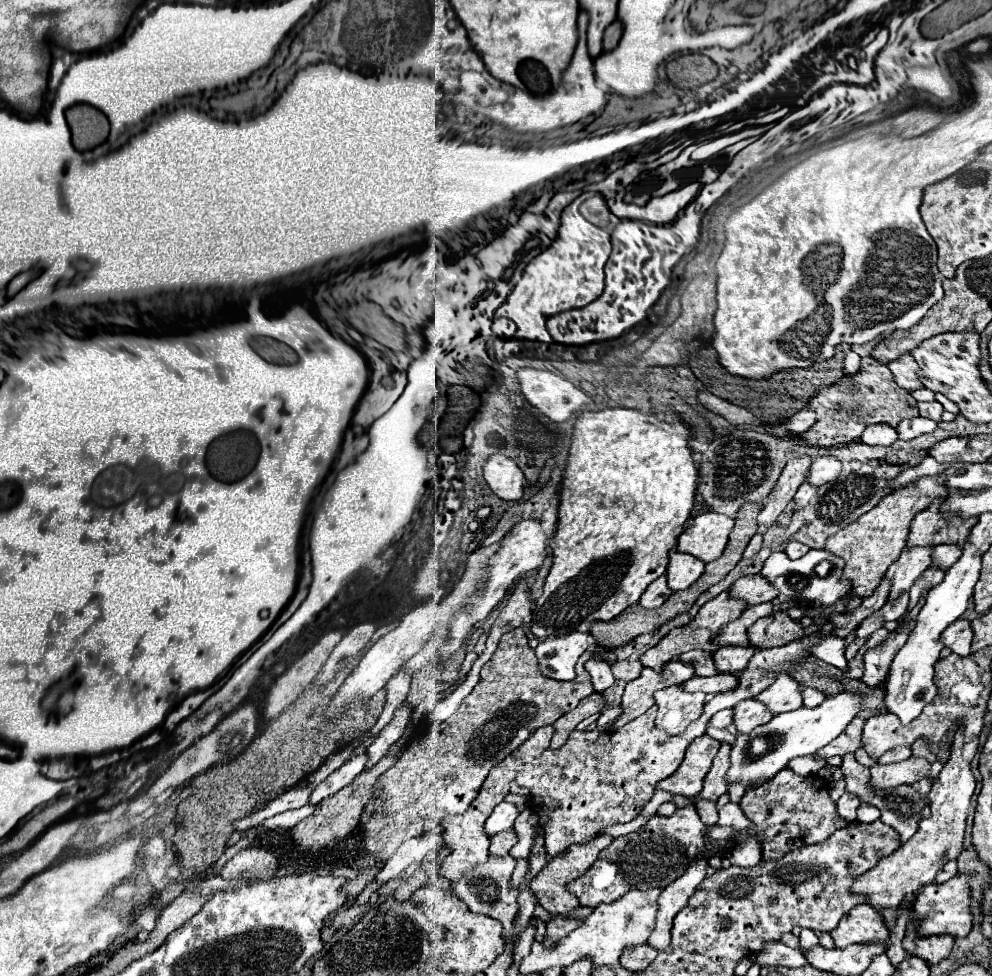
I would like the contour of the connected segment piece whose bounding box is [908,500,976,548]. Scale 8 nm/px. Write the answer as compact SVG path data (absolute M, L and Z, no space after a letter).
M940 502L932 504L928 510L920 512L912 524L908 534L908 548L922 548L922 546L938 546L938 544L958 544L964 542L976 524L976 520L956 520L956 516L948 516L942 520L940 516Z

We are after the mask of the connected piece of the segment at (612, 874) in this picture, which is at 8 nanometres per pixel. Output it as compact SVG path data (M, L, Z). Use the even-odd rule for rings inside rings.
M686 806L678 808L672 816L652 816L638 832L618 836L612 840L608 848L604 848L596 862L576 880L568 882L566 888L578 896L582 906L596 908L600 902L614 902L620 896L624 896L628 890L648 890L654 886L668 886L678 876L684 874L684 868L698 856L708 856L708 850L704 848L704 840L710 838L718 844L716 852L726 854L732 848L732 834L730 828L722 826L704 826L696 808Z

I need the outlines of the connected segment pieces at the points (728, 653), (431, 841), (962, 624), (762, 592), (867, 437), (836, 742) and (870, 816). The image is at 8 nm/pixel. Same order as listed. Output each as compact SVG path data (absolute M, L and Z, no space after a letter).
M746 646L746 648L720 648L720 652L714 652L714 664L718 672L728 672L728 674L740 674L750 658L754 656L756 648Z
M434 830L434 832L428 832L428 834L422 834L422 836L418 836L418 838L406 840L406 842L396 850L396 854L384 864L384 868L378 872L376 880L384 884L384 882L400 876L410 864L422 862L430 852L436 852L442 844L444 844L442 834L436 832L436 830Z
M958 620L956 624L950 624L950 628L944 630L942 642L954 654L968 656L970 654L970 644L972 644L972 628L970 628L970 622L968 620Z
M754 574L754 576L744 576L736 580L730 588L730 596L736 600L744 600L746 606L754 606L754 604L764 604L774 600L776 590L768 588L764 576Z
M870 424L860 436L864 444L872 444L872 446L890 446L894 444L896 438L898 438L896 428L888 424Z
M854 718L848 728L838 736L834 738L828 746L824 746L820 752L816 752L816 760L822 758L822 760L828 760L836 754L844 754L844 752L854 752L862 746L862 726L864 726L864 720L862 718Z
M866 802L860 804L860 808L858 808L858 820L860 822L874 822L878 818L880 818L880 810L876 806L866 804Z

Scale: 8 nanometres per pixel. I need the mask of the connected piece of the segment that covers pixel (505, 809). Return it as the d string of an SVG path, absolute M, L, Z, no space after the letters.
M500 802L494 812L490 814L490 818L486 820L486 826L484 826L484 832L488 836L494 836L502 830L508 830L514 826L514 820L518 816L518 810L514 804L508 804L508 802Z

